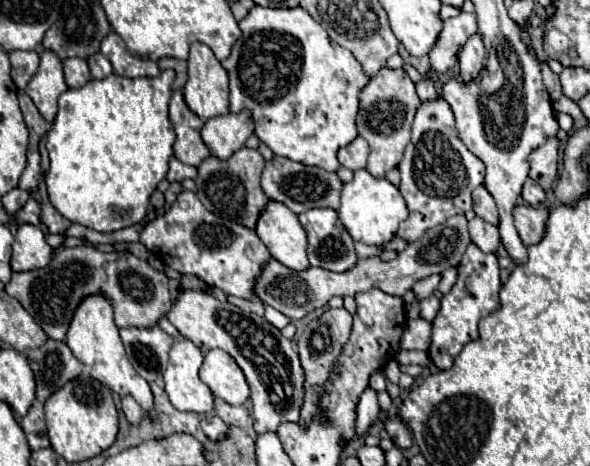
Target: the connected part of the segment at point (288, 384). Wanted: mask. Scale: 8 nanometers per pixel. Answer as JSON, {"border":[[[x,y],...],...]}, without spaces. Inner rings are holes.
{"border":[[[182,290],[180,298],[174,302],[168,314],[168,320],[202,352],[220,348],[236,360],[250,386],[250,416],[258,434],[266,430],[276,432],[280,422],[300,420],[300,408],[304,404],[304,370],[298,358],[298,350],[294,348],[294,342],[284,338],[282,332],[274,328],[264,316],[242,312],[228,302],[222,304],[208,292]]]}

